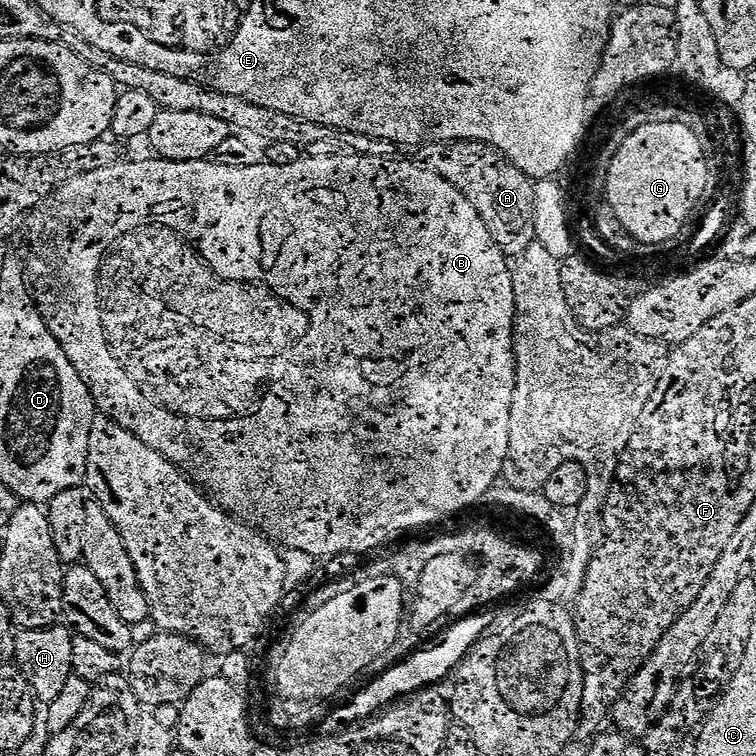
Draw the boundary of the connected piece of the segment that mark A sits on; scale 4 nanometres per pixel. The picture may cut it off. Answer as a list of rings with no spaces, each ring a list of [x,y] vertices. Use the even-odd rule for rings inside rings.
[[[454,140],[446,144],[426,144],[415,153],[415,163],[422,165],[426,170],[446,178],[478,210],[482,222],[486,222],[486,230],[494,238],[494,242],[500,247],[505,256],[515,258],[524,251],[531,249],[536,241],[536,185],[518,166],[514,166],[503,156],[497,148],[489,144],[479,144],[477,140]]]

